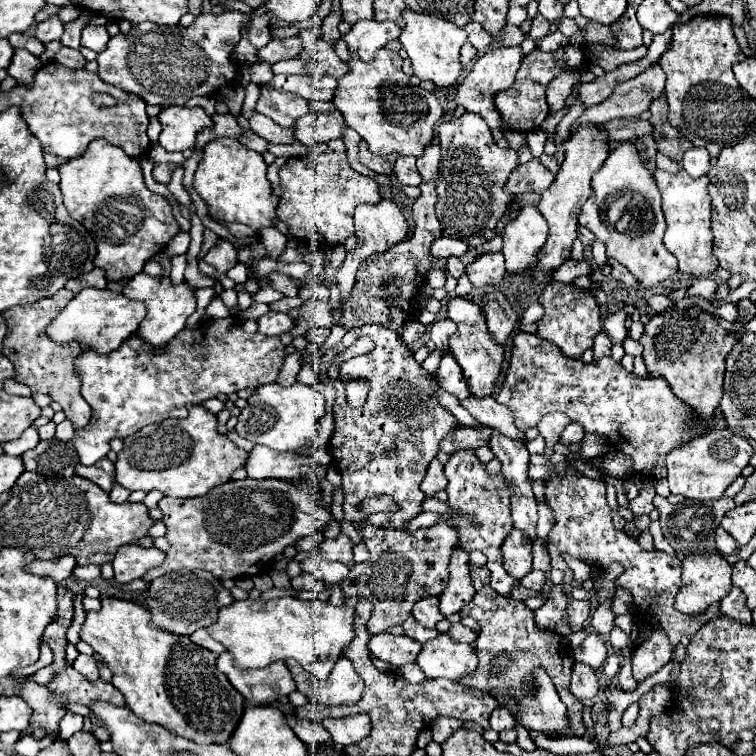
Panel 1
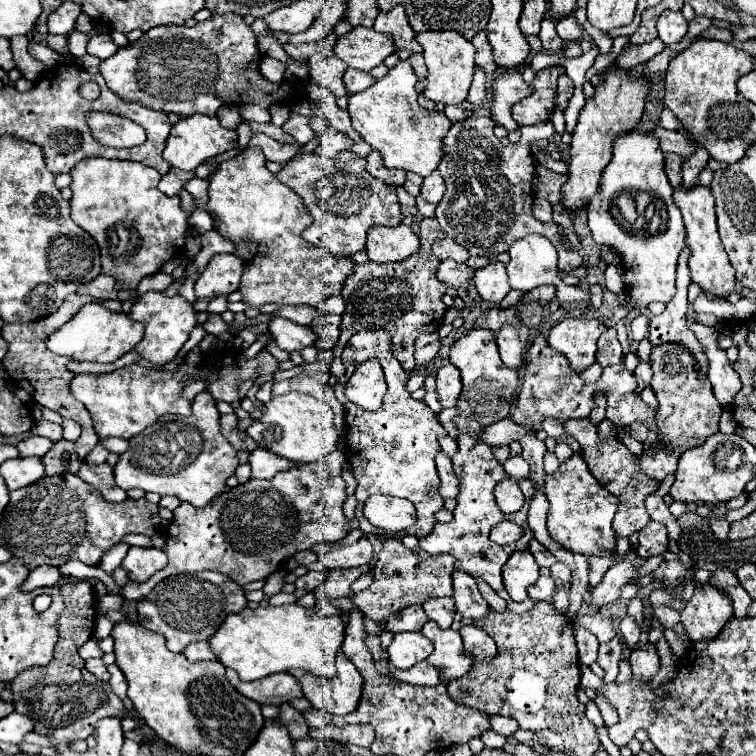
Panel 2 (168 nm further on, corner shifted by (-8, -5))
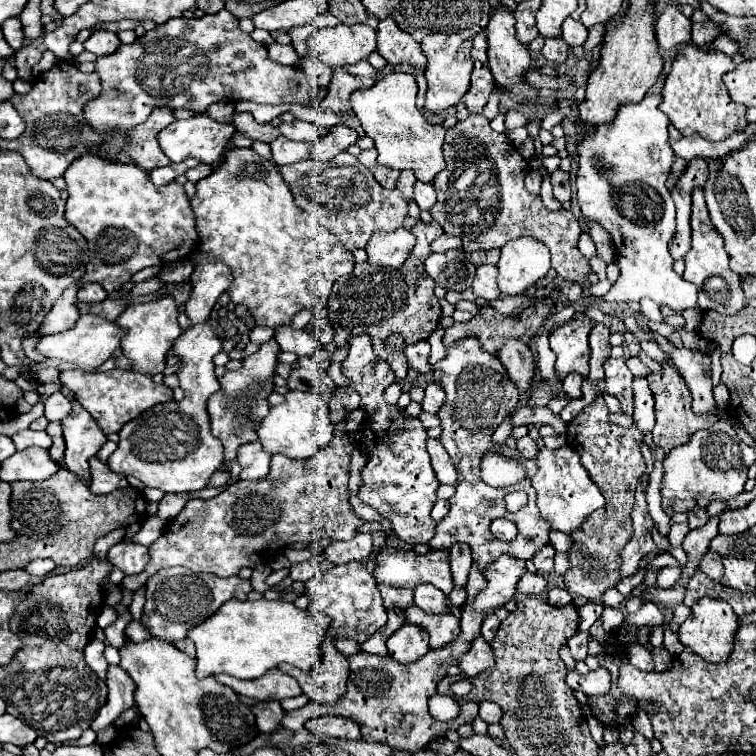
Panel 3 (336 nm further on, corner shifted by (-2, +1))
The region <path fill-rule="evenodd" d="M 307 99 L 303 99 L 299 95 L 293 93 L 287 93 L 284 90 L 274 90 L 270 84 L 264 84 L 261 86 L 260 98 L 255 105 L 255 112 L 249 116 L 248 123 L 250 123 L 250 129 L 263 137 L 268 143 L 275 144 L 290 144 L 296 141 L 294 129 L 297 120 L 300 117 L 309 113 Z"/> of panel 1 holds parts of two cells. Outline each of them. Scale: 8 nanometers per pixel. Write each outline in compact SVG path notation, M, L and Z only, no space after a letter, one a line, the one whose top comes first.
M264 84L261 86L255 112L266 115L273 123L284 128L295 129L297 120L309 113L308 107L307 99L284 90L274 90L270 84Z
M254 112L249 116L248 123L250 129L263 137L268 143L290 144L296 141L294 129L284 128L281 125L272 122L272 119L262 115L260 112Z

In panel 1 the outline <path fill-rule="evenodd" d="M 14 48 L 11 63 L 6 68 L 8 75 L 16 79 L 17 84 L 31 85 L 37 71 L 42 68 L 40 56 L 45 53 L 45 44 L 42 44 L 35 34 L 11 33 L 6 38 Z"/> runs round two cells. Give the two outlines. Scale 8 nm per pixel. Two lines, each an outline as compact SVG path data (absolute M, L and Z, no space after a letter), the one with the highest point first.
M26 32L11 33L5 39L9 41L11 47L28 50L35 57L40 58L45 53L45 44L42 44L35 34L27 35Z
M14 48L11 63L6 68L8 75L16 79L17 84L31 85L37 71L42 68L42 61L28 50Z

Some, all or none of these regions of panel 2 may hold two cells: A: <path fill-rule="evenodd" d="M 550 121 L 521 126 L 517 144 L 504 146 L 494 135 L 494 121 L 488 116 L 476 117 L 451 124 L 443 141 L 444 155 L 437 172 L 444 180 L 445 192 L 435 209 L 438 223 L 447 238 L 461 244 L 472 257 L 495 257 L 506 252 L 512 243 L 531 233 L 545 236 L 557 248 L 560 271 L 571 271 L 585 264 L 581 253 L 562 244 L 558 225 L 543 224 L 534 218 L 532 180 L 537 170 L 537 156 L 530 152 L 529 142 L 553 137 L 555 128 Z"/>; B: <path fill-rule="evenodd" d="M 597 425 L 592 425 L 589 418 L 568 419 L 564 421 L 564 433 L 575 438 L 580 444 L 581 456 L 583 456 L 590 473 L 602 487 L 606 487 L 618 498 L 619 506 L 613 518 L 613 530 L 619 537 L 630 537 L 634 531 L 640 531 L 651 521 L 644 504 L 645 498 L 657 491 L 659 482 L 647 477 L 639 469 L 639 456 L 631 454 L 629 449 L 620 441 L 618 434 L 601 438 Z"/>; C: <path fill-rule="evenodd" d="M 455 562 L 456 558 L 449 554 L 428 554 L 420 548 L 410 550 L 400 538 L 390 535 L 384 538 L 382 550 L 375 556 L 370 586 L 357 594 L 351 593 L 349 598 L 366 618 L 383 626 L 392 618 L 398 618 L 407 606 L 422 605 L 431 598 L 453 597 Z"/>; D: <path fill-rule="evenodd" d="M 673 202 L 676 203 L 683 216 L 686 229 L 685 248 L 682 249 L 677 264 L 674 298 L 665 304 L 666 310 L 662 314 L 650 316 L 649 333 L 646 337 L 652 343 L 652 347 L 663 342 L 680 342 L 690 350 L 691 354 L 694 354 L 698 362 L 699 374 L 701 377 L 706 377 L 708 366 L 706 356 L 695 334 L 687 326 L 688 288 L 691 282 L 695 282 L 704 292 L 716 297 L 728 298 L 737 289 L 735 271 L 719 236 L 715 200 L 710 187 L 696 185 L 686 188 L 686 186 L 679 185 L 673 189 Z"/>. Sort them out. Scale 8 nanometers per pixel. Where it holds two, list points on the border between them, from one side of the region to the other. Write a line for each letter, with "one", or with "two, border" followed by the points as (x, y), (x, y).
A: one
B: one
C: one
D: two, border (685, 247), (688, 249), (687, 264), (692, 281)

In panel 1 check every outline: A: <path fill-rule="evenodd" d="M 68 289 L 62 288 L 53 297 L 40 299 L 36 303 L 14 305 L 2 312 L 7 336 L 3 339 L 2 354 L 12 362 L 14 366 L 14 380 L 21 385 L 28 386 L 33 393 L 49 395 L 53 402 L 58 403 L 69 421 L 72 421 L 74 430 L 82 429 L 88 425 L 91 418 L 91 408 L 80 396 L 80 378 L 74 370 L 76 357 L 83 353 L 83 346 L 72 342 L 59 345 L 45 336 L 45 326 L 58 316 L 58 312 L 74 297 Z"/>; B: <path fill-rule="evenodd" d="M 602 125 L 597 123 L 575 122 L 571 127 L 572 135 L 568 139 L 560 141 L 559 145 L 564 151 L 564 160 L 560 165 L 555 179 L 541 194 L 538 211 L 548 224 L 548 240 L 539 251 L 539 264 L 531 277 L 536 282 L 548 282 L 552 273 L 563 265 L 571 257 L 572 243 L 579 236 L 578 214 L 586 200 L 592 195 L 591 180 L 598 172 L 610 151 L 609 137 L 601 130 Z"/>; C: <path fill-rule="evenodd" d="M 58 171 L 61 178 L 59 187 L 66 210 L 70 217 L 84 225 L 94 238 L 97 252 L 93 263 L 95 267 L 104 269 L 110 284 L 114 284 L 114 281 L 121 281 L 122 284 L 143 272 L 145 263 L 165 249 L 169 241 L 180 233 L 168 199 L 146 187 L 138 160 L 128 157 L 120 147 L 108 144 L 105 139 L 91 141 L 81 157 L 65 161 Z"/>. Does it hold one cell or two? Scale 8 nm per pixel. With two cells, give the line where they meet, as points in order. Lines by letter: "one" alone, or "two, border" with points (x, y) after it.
A: one
B: one
C: one

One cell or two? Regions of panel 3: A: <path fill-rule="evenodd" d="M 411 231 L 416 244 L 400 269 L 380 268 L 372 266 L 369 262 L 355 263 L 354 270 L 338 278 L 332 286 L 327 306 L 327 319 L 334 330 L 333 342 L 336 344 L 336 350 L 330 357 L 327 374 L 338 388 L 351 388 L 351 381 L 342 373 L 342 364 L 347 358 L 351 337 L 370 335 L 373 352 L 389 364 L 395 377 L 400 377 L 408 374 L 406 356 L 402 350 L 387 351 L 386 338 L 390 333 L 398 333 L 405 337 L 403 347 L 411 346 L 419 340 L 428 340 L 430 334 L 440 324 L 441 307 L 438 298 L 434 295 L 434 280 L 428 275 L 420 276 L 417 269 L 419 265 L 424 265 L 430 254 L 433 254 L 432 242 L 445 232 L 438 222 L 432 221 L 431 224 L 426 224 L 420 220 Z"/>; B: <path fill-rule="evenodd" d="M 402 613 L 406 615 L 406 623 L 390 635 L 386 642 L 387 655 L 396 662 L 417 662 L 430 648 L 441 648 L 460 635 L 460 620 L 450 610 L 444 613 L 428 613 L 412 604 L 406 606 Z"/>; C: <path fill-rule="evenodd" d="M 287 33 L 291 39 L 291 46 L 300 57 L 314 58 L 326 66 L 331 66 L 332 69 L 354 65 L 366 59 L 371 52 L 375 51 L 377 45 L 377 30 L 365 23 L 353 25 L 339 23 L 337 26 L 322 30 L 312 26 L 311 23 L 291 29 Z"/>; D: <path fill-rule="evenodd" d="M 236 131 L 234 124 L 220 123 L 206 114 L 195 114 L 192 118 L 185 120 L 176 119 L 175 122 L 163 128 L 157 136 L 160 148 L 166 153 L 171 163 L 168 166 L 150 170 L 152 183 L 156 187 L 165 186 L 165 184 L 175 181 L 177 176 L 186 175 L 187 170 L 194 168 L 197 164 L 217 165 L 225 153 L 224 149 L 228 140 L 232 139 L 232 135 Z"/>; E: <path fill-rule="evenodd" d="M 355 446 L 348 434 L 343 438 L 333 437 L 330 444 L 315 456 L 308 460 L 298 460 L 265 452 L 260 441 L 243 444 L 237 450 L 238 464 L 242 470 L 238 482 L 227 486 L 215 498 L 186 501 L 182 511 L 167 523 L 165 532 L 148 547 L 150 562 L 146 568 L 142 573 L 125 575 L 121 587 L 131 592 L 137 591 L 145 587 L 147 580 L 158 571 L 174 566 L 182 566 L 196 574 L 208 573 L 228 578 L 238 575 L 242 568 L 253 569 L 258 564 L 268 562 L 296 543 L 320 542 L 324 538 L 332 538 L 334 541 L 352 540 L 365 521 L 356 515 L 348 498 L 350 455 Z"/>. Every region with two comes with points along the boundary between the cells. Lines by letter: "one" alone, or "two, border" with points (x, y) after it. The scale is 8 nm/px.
A: one
B: two, border (406, 622), (421, 625), (427, 631), (428, 645), (430, 647)
C: two, border (317, 29), (307, 38), (309, 56)
D: two, border (171, 163), (182, 161), (186, 157), (193, 157), (200, 163)
E: two, border (272, 455), (268, 473), (265, 477), (256, 480), (238, 479)

